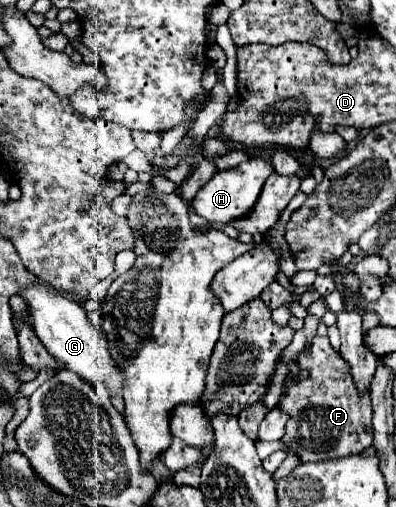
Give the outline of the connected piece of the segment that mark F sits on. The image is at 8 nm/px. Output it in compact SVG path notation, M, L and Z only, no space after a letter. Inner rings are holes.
M316 335L300 355L298 375L288 383L278 409L288 415L286 433L280 443L284 451L296 455L300 463L358 455L374 441L370 395L368 391L358 391L348 361L330 345L326 335ZM304 371L308 375L300 379Z

